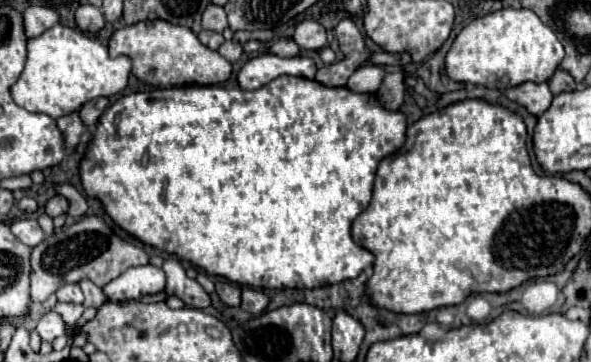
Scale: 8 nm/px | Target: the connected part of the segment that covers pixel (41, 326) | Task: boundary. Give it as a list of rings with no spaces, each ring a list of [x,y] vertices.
[[[49,311],[49,313],[45,313],[45,315],[41,317],[41,321],[37,323],[37,329],[35,329],[35,331],[41,335],[43,341],[49,341],[49,343],[51,343],[55,337],[65,335],[67,325],[65,325],[65,321],[61,319],[59,313]]]

